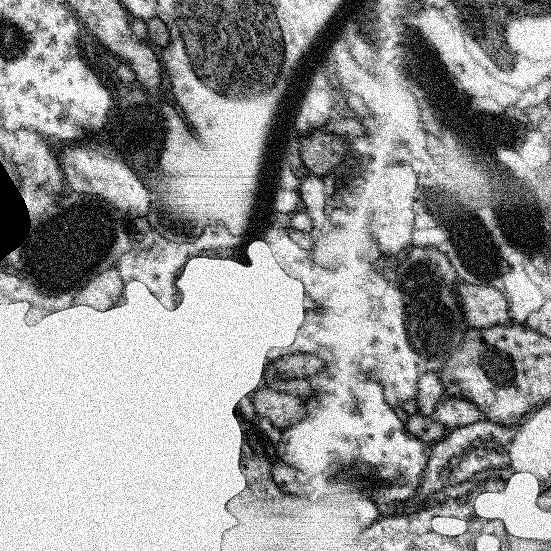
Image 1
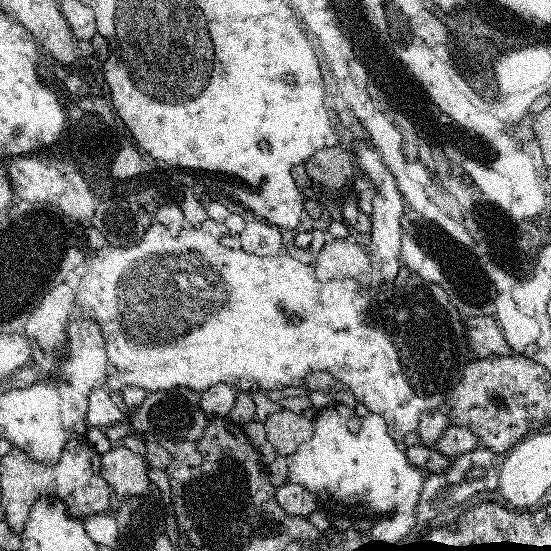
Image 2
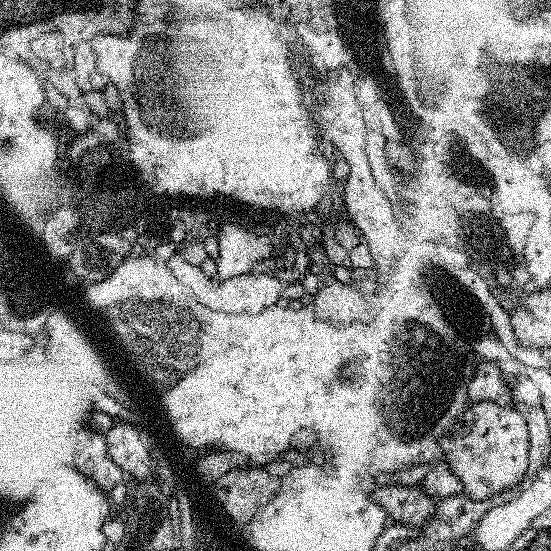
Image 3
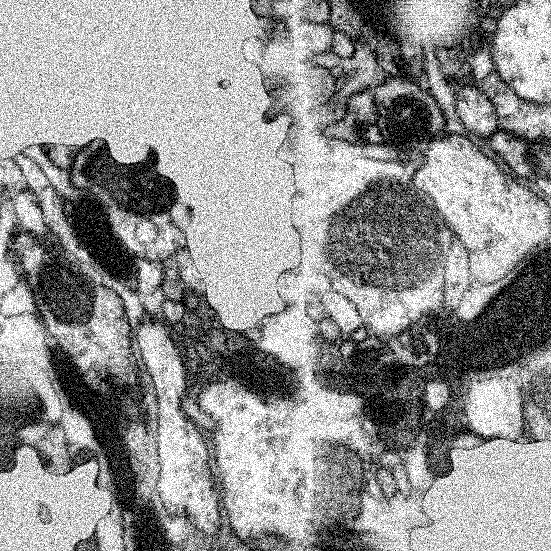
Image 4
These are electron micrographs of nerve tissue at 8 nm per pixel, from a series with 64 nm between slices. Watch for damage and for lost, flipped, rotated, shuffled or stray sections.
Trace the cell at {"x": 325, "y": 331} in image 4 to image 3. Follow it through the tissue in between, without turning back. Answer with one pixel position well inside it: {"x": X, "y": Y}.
{"x": 195, "y": 252}

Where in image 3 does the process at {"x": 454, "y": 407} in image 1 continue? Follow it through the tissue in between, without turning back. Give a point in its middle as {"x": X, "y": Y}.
{"x": 440, "y": 484}

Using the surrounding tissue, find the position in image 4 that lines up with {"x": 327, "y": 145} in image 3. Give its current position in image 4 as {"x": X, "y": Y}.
{"x": 191, "y": 426}

